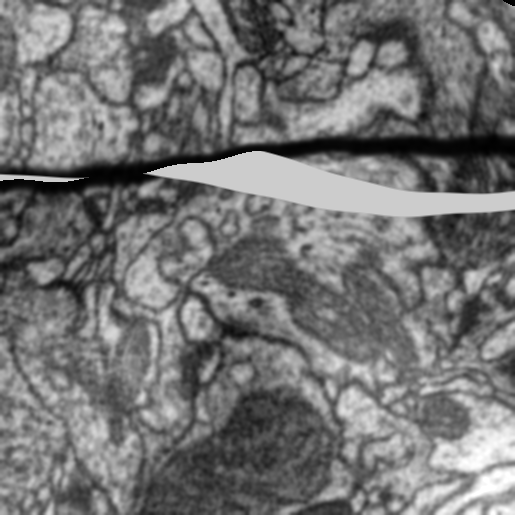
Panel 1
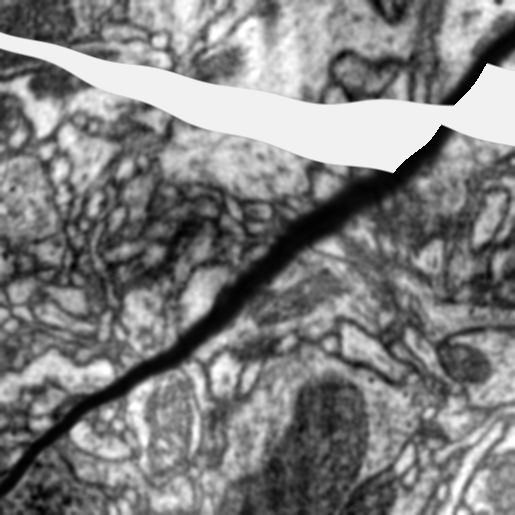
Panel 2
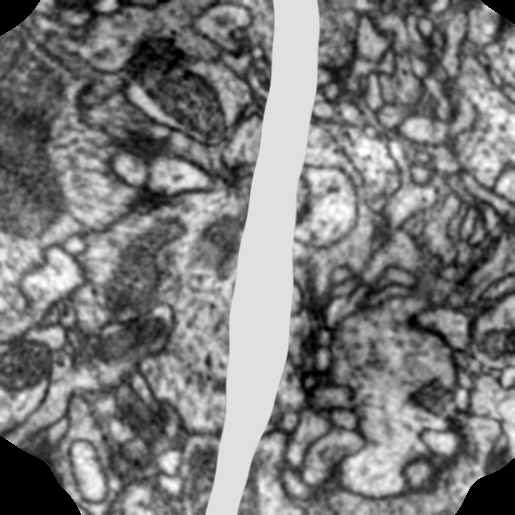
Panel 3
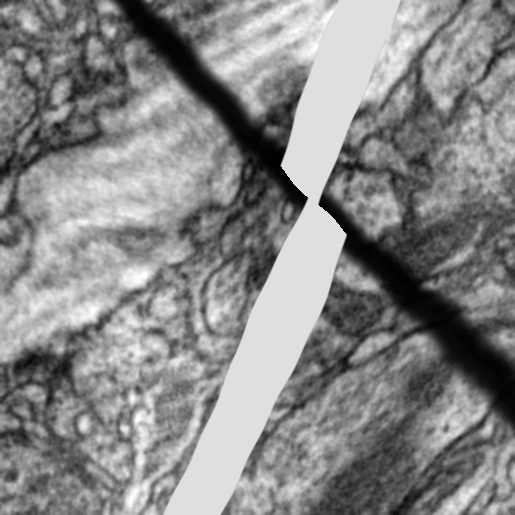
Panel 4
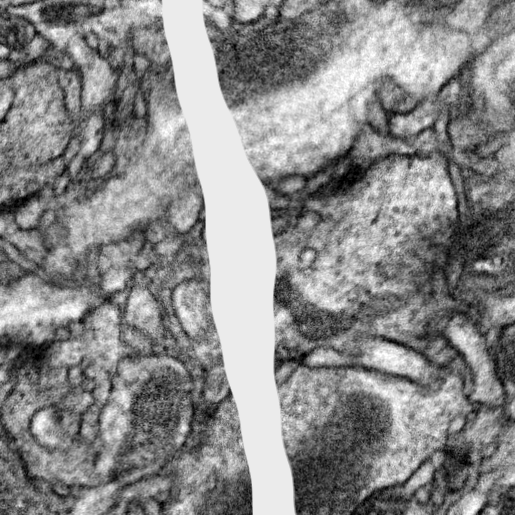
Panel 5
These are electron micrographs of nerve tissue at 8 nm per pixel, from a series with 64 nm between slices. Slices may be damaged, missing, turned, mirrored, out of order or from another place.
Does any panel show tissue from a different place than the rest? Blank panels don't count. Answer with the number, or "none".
none

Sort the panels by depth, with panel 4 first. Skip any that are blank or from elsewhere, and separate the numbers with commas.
4, 5, 2, 3, 1

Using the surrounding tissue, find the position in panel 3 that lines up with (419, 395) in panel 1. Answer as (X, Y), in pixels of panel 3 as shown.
(57, 350)

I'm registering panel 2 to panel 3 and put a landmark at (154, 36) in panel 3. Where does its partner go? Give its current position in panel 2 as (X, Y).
(150, 472)

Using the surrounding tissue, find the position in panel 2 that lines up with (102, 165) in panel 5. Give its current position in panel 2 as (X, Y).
(111, 221)

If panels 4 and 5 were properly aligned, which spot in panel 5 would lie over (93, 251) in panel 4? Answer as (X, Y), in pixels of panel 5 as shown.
(91, 261)

